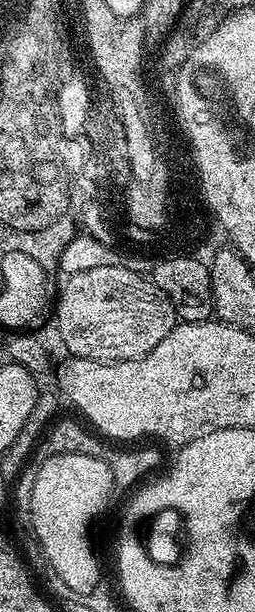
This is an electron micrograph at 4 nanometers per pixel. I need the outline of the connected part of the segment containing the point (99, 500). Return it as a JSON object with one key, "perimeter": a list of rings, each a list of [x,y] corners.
{"perimeter":[[[64,454],[45,458],[30,482],[30,512],[28,520],[34,528],[34,537],[50,564],[50,569],[62,580],[66,589],[74,593],[90,593],[98,585],[102,577],[102,569],[98,566],[98,557],[94,554],[94,545],[90,542],[90,524],[106,509],[114,492],[113,473],[108,463],[92,455]]]}

